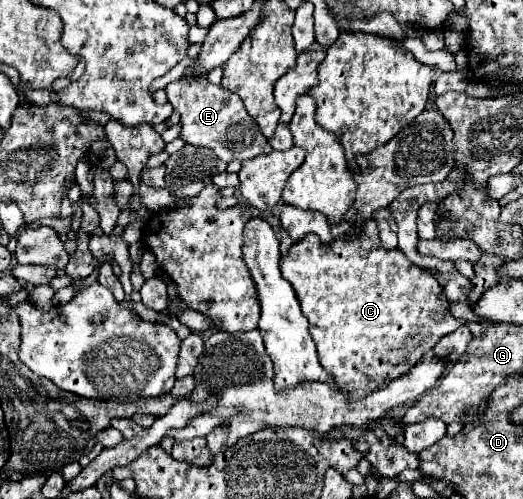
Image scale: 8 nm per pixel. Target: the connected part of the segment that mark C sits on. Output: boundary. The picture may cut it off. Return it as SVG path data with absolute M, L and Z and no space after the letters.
M373 219L365 221L365 225L361 227L359 237L349 237L349 241L333 241L333 243L325 245L325 243L319 241L317 235L309 233L307 237L303 237L301 241L297 241L297 243L291 245L291 249L287 251L287 255L279 261L279 269L281 269L281 275L293 285L295 295L297 295L297 299L299 299L299 303L301 303L301 311L303 311L303 315L309 319L309 333L311 333L315 345L317 345L321 365L331 373L333 383L337 385L337 389L347 395L347 401L359 401L359 399L363 399L365 395L369 395L369 393L373 393L373 391L385 387L385 385L391 383L393 379L405 375L411 367L415 367L415 365L421 361L421 357L423 357L427 351L431 351L431 349L437 345L437 341L439 341L443 335L449 335L449 333L453 333L457 327L467 325L465 319L455 318L449 313L449 301L447 301L447 297L445 297L445 293L443 293L443 289L441 289L441 285L437 283L437 279L435 279L433 273L429 273L429 271L425 271L425 269L419 269L419 267L415 267L413 263L409 263L407 257L405 257L399 249L391 249L391 251L389 251L389 249L381 249L381 243L377 241L377 223L375 223Z

